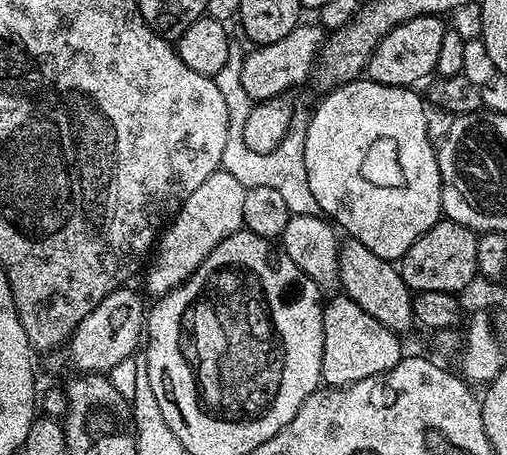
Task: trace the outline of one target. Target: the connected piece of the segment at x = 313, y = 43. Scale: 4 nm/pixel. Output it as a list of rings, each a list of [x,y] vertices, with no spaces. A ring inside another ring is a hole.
[[[301,23],[294,27],[294,31],[290,31],[290,35],[278,39],[278,43],[249,48],[245,52],[242,63],[242,75],[240,76],[242,93],[249,97],[249,102],[259,103],[279,98],[284,95],[280,93],[302,84],[311,73],[313,76],[325,41],[325,30],[321,29],[319,24]]]

